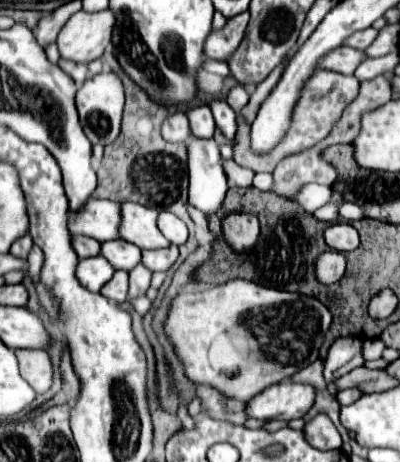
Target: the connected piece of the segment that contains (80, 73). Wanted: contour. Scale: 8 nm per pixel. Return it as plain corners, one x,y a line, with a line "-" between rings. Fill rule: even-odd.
60,59
58,65
64,73
68,73
74,79
76,87
82,87
82,83
88,79
88,67
66,67
66,59

